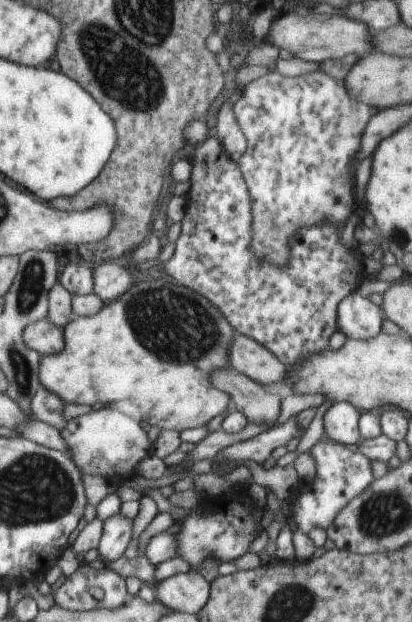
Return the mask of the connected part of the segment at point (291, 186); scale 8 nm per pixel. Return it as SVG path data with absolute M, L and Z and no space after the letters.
M318 70L296 77L284 76L278 71L268 72L244 87L241 96L233 104L233 109L238 125L247 141L246 151L242 154L238 163L245 185L248 186L250 197L252 197L252 241L250 241L250 249L252 249L256 258L277 264L278 267L284 267L286 265L286 253L284 255L280 255L280 253L288 251L286 247L290 247L290 241L292 241L292 237L298 229L310 227L310 225L320 225L320 223L334 223L334 225L338 223L340 227L344 228L348 218L355 211L356 206L352 203L354 201L354 193L352 193L354 171L352 171L352 165L354 165L354 159L360 151L362 133L364 133L372 115L378 113L379 109L358 103L354 97L348 95L344 80L336 81L330 75Z

